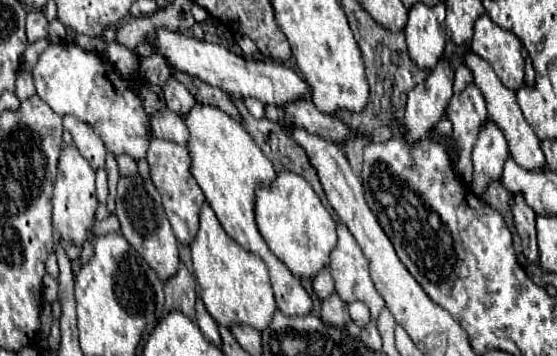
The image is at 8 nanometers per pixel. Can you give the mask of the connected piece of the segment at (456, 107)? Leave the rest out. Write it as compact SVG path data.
M468 84L460 94L454 94L446 116L452 120L452 134L456 138L459 160L455 166L457 176L471 185L473 181L472 150L476 134L480 132L480 122L488 116L486 102L474 84Z

